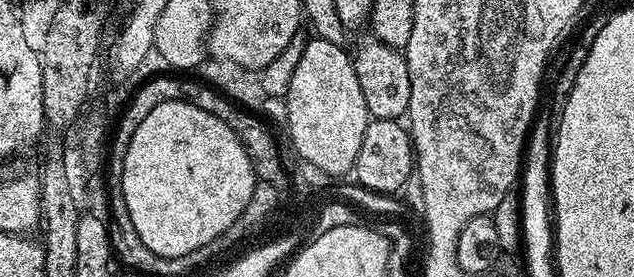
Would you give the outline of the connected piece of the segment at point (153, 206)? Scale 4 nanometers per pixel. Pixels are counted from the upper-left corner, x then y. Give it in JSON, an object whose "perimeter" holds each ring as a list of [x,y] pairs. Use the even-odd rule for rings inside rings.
{"perimeter":[[[172,100],[163,102],[163,106],[155,106],[155,110],[151,110],[151,114],[147,114],[147,118],[143,118],[143,122],[139,122],[135,134],[131,134],[131,142],[127,146],[127,154],[123,158],[121,181],[123,182],[123,198],[127,198],[127,214],[131,214],[131,226],[135,226],[135,234],[139,234],[145,252],[149,254],[154,252],[155,255],[162,256],[165,260],[177,260],[180,256],[188,258],[191,250],[208,248],[212,240],[222,236],[233,225],[235,218],[239,218],[239,214],[243,214],[243,210],[247,210],[258,179],[253,172],[251,158],[247,154],[243,142],[235,134],[235,130],[231,130],[231,126],[227,126],[227,122],[215,118],[215,114],[207,114],[207,110],[194,104],[188,104],[182,100]]]}

